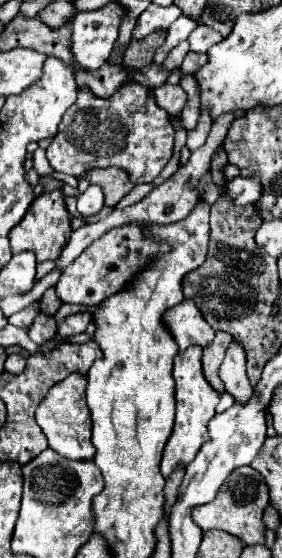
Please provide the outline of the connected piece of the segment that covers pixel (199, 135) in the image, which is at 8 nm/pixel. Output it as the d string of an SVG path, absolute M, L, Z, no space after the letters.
M204 110L204 112L200 114L198 126L196 126L192 132L188 132L188 142L186 142L186 146L188 146L190 150L200 148L200 146L206 142L206 136L208 136L208 132L210 132L210 126L212 126L212 118L210 118L208 110Z

